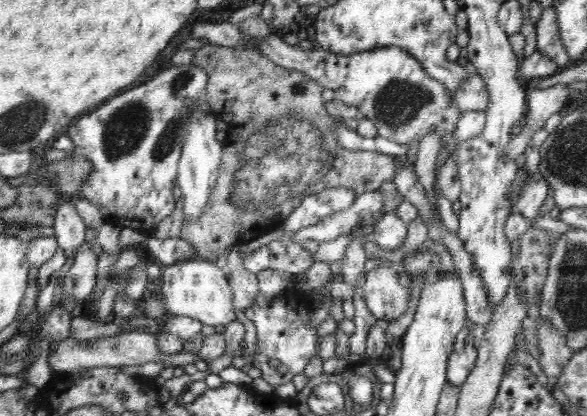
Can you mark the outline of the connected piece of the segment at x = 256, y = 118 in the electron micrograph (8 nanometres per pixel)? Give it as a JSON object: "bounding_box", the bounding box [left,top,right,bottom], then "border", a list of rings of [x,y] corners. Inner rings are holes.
{"bounding_box":[179,43,408,261],"border":[[[208,43],[194,51],[191,63],[208,73],[206,97],[212,115],[223,111],[233,116],[227,130],[228,139],[224,142],[219,175],[209,202],[196,222],[183,222],[180,232],[179,238],[189,242],[200,259],[216,261],[229,247],[277,230],[308,195],[330,188],[348,188],[358,195],[376,191],[382,182],[392,181],[398,168],[408,165],[406,158],[377,152],[353,152],[341,147],[337,131],[345,120],[331,116],[325,110],[322,99],[324,87],[301,72],[277,66],[254,47]]]}

